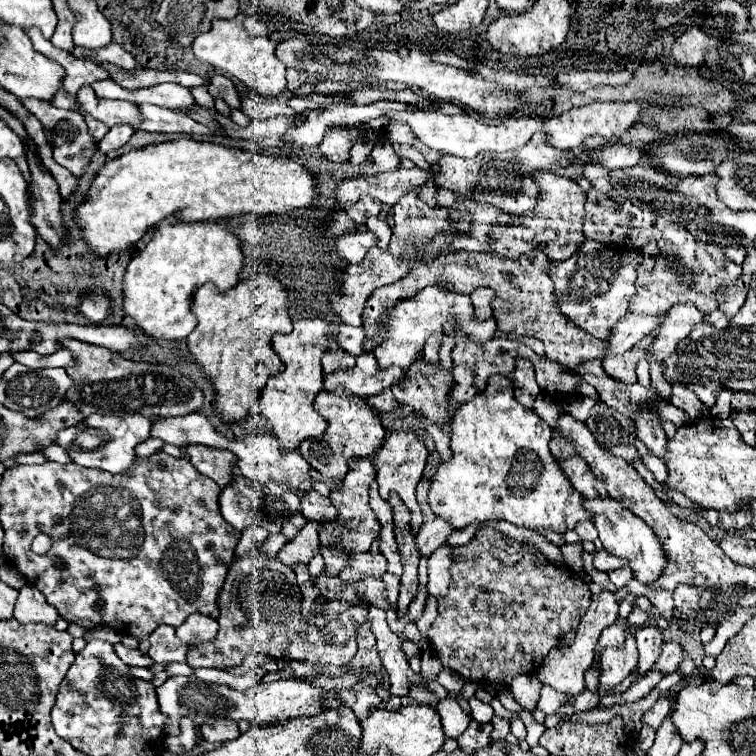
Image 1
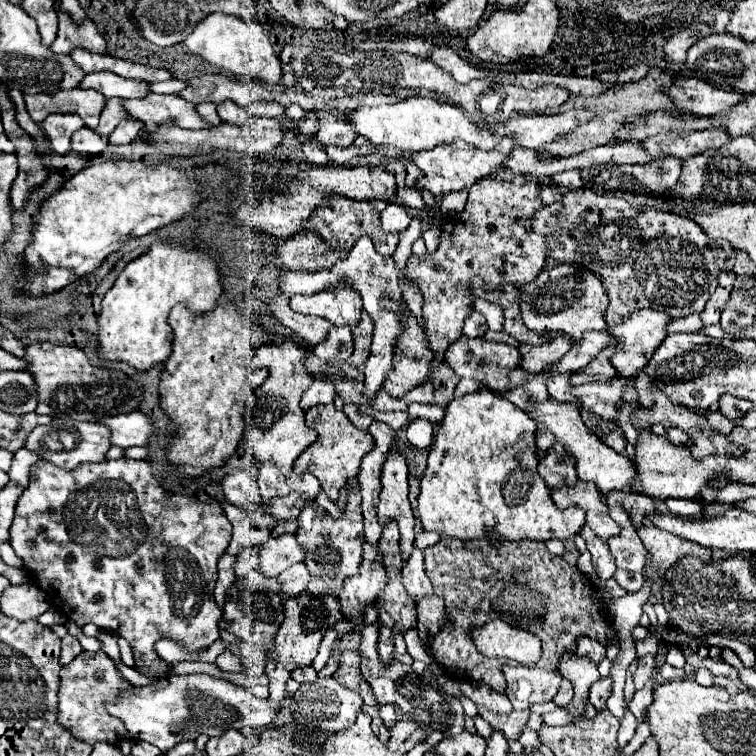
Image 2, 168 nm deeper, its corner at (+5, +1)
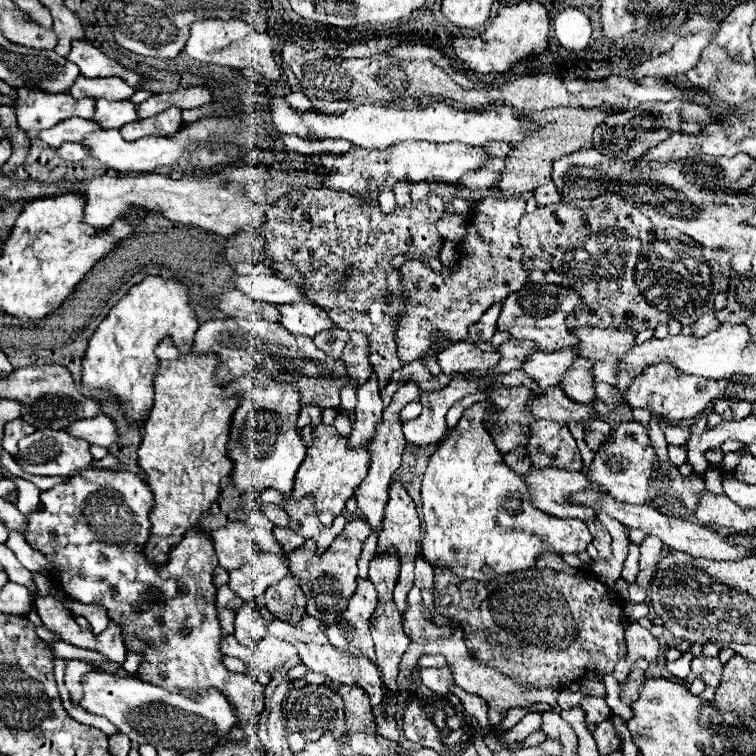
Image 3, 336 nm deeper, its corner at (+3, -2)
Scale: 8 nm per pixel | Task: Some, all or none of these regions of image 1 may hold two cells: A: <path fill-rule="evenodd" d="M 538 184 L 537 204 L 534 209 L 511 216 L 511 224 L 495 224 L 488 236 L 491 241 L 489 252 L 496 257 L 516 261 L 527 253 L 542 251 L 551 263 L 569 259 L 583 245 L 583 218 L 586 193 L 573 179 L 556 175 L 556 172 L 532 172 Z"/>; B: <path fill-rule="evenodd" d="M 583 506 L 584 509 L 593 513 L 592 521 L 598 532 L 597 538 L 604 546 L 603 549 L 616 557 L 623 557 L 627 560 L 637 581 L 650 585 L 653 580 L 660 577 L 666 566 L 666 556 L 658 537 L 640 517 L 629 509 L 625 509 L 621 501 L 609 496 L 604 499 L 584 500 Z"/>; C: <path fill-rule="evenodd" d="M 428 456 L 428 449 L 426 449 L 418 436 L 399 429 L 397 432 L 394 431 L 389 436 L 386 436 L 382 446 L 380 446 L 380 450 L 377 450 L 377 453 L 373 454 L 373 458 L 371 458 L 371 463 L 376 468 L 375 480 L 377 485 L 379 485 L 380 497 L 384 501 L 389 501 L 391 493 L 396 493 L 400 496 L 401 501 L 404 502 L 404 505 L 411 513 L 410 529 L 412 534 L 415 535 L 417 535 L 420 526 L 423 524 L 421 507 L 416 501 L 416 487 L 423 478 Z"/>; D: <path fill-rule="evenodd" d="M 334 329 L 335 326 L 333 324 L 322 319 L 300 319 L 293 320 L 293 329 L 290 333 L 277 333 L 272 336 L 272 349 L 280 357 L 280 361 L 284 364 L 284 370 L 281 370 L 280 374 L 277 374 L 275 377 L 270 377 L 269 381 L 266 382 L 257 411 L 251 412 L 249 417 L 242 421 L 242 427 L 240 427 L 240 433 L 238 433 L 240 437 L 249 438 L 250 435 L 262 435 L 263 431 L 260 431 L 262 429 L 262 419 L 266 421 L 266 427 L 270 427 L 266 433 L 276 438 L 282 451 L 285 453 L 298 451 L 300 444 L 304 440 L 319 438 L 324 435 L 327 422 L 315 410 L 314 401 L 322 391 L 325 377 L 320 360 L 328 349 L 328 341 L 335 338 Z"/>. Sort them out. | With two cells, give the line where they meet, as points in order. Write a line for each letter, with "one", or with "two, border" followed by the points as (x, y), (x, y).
A: one
B: one
C: one
D: one

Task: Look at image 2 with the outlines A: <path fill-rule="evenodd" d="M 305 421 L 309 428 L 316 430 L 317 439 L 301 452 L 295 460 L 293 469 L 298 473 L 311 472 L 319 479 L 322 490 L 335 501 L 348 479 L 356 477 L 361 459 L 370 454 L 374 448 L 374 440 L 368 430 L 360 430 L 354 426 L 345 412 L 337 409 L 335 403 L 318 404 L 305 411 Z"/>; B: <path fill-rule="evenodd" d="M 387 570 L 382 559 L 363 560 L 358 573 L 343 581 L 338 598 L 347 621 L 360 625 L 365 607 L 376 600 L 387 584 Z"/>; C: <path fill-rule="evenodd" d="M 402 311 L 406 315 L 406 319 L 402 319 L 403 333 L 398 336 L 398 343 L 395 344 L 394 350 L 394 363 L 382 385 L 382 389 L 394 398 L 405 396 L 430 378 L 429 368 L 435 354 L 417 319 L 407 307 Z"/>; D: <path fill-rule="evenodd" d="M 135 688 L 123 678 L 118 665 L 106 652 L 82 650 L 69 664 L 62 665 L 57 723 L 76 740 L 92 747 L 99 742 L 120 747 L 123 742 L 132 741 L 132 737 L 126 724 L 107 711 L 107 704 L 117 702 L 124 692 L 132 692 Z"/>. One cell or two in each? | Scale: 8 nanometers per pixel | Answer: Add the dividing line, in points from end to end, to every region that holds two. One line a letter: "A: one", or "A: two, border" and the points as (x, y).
A: one
B: one
C: one
D: one

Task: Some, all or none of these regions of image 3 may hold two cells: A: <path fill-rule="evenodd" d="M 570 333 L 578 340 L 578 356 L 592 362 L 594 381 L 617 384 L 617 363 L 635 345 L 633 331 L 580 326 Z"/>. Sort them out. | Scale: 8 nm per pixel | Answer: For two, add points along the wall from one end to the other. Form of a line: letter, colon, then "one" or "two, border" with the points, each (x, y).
A: one

